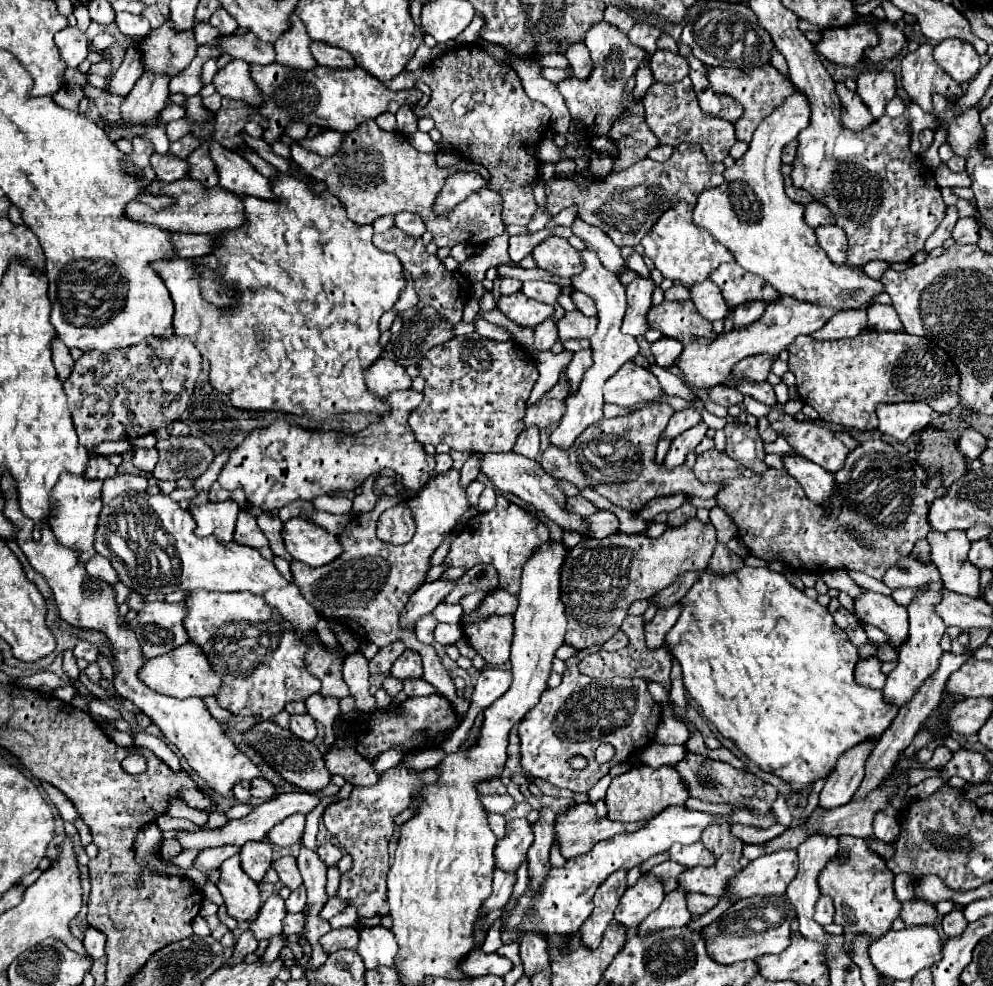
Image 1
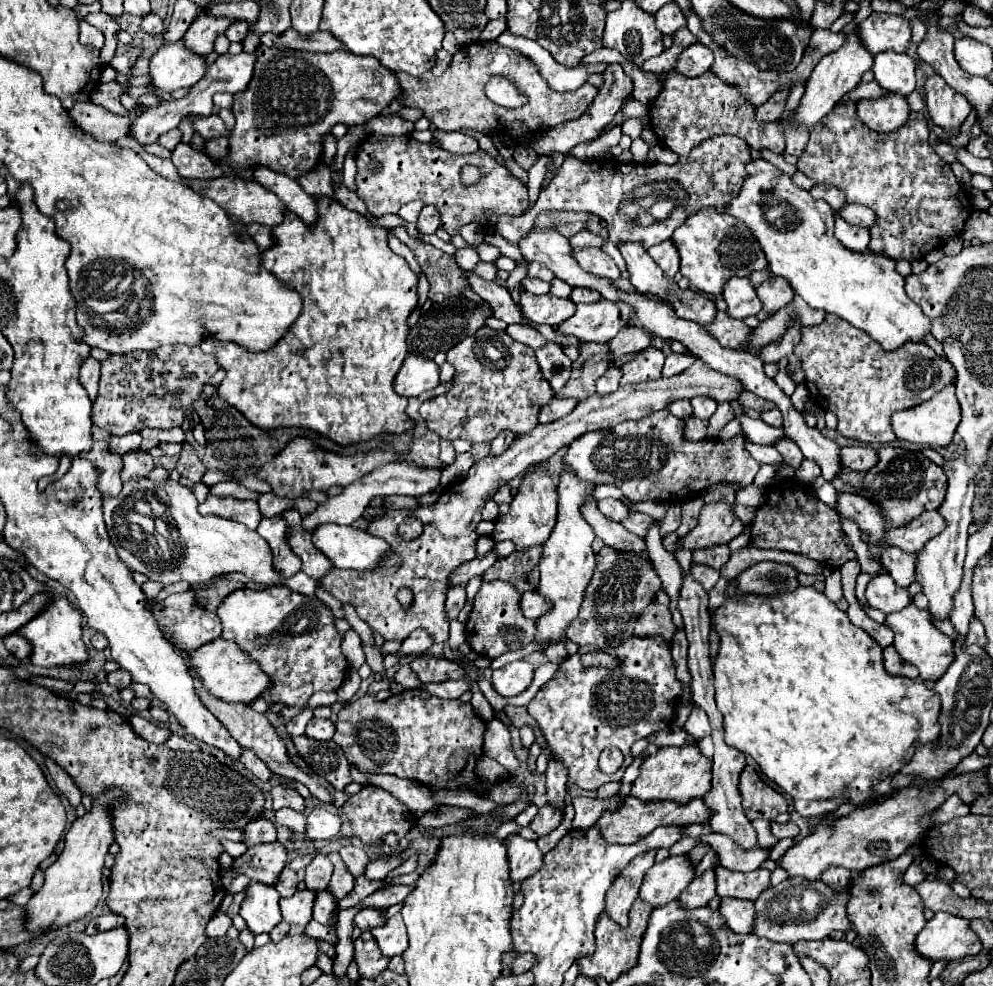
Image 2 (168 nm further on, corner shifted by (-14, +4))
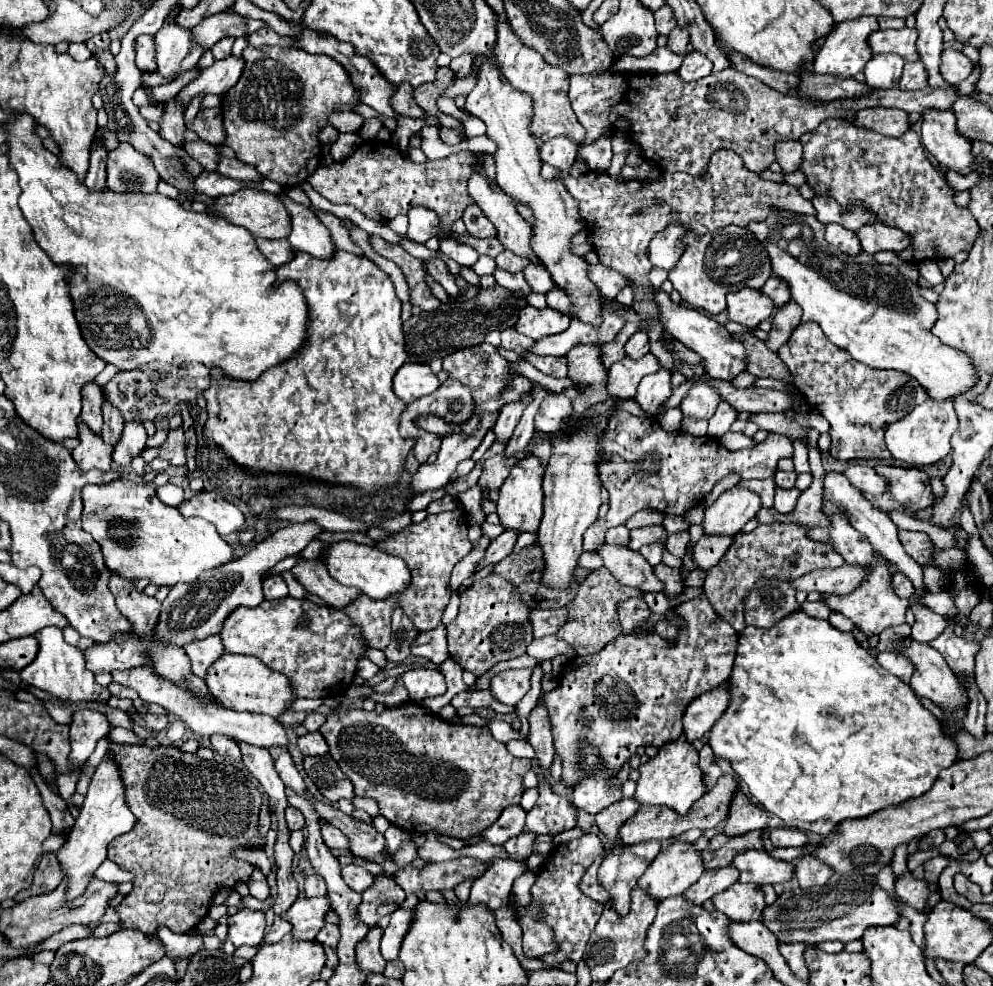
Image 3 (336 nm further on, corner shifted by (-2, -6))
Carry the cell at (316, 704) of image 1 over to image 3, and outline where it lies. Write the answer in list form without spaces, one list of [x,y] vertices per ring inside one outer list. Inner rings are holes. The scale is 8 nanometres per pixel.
[[[355,796],[352,802],[356,809],[362,809],[372,817],[379,815],[379,808],[374,799]]]

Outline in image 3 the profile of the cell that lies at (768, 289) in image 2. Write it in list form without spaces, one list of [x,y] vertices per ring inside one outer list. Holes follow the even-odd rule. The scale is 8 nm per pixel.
[[[773,275],[773,277],[763,285],[761,291],[767,293],[767,295],[775,301],[775,305],[779,305],[779,307],[783,307],[783,305],[791,299],[789,285],[787,285],[781,277],[777,277],[777,275]]]

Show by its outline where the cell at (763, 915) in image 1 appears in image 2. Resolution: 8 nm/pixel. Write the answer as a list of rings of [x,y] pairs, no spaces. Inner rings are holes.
[[[785,879],[783,883],[765,889],[759,899],[755,901],[755,923],[753,933],[757,937],[789,943],[795,941],[815,941],[829,937],[831,931],[847,931],[851,929],[851,923],[847,919],[847,901],[849,901],[849,887],[843,895],[835,895],[831,887],[827,887],[823,881],[807,881],[807,879]],[[807,883],[809,887],[805,887]],[[811,889],[811,891],[805,891]],[[813,899],[813,901],[811,901]]]

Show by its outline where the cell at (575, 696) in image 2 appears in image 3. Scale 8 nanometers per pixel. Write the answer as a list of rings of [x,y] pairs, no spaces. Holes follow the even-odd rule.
[[[703,595],[681,603],[675,607],[675,613],[685,621],[675,639],[663,639],[655,631],[647,635],[619,635],[597,655],[571,659],[571,667],[565,669],[563,677],[559,679],[559,687],[545,695],[547,709],[551,713],[555,749],[563,757],[563,783],[567,787],[579,781],[579,769],[575,769],[573,753],[579,737],[585,737],[597,745],[603,753],[603,759],[607,761],[607,767],[619,773],[623,763],[629,761],[639,747],[651,745],[661,749],[665,743],[679,737],[683,733],[681,717],[687,705],[701,693],[719,687],[731,677],[739,633],[727,621],[717,617],[715,609]]]

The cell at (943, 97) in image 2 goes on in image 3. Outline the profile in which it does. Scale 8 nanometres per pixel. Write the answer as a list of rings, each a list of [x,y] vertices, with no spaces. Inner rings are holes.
[[[927,111],[921,121],[921,137],[927,151],[939,161],[939,165],[969,175],[973,171],[971,143],[959,135],[957,121],[951,111]]]

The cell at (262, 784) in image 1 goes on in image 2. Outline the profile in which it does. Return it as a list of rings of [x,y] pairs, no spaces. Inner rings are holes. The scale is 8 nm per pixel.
[[[271,785],[271,799],[273,799],[273,809],[281,809],[281,807],[291,807],[295,811],[305,809],[305,799],[295,789],[283,785]]]

